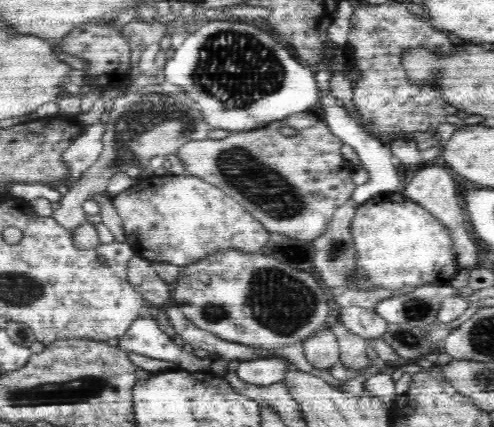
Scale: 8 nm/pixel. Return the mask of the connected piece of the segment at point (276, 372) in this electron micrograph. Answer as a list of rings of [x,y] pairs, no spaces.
[[[256,358],[240,361],[236,368],[236,376],[258,386],[270,386],[283,380],[289,366],[292,365],[285,358]]]

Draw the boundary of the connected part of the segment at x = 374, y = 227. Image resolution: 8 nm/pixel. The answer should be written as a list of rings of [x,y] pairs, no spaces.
[[[398,192],[360,205],[350,228],[357,250],[358,268],[347,288],[382,287],[404,292],[409,286],[446,286],[460,271],[454,243],[446,227],[428,210]]]

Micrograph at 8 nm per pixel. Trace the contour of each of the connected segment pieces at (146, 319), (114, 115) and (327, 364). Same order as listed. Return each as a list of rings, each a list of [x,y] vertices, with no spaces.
[[[148,314],[140,316],[132,322],[128,330],[117,337],[117,347],[124,351],[144,354],[150,358],[167,360],[177,365],[177,368],[190,372],[209,370],[211,359],[202,359],[180,348],[180,342],[174,341],[164,333],[156,323],[155,316]]]
[[[167,80],[140,87],[136,89],[136,92],[126,92],[123,96],[115,99],[109,105],[111,113],[105,122],[101,155],[84,172],[78,183],[70,187],[68,193],[62,197],[60,208],[53,210],[51,218],[65,230],[73,232],[74,228],[78,228],[80,224],[88,223],[87,215],[83,210],[84,202],[96,194],[107,195],[107,185],[114,174],[128,173],[130,169],[137,168],[137,165],[154,158],[154,156],[166,157],[168,154],[175,154],[186,142],[208,139],[208,132],[214,128],[208,127],[201,118],[201,111],[198,110],[198,107],[193,102],[192,104],[188,104],[188,102],[190,100],[184,89],[175,84],[170,84]]]
[[[329,326],[303,340],[302,348],[308,363],[314,368],[328,369],[339,359],[339,344]]]

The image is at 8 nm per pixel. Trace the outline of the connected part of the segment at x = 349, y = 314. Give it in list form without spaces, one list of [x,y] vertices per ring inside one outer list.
[[[360,306],[336,308],[334,318],[340,320],[350,332],[356,333],[364,339],[380,338],[388,327],[388,323],[376,312],[360,308]]]

